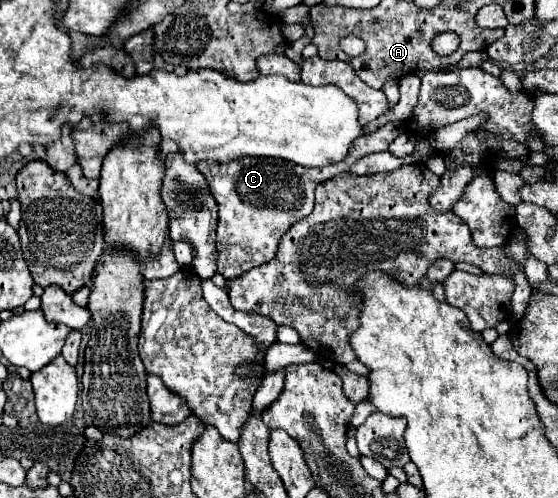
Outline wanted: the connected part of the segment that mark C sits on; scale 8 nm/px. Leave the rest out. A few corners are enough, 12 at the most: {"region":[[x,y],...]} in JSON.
{"region":[[388,122],[346,162],[198,162],[218,202],[218,272],[270,262],[314,188],[404,132]]}

